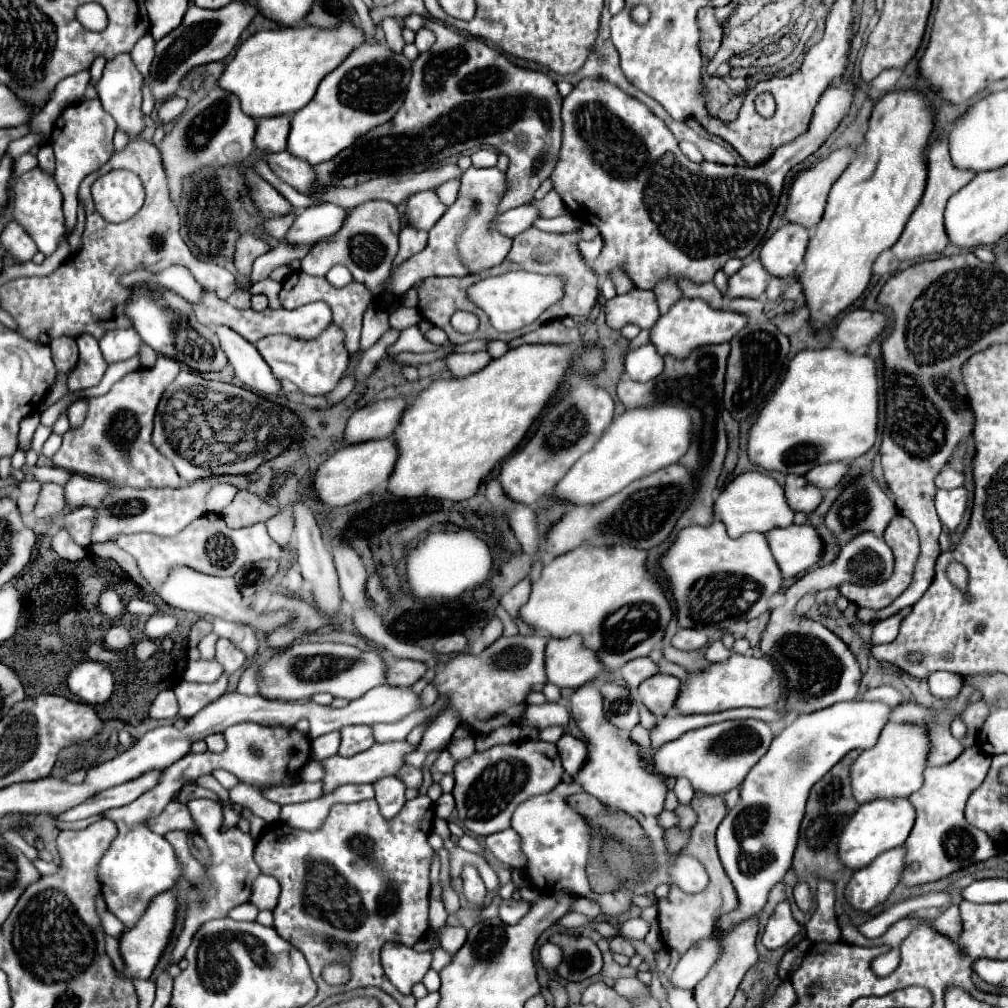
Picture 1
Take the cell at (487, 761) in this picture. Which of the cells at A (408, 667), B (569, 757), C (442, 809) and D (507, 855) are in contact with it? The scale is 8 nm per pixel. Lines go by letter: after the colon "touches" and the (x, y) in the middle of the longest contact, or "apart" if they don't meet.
A: apart
B: touches (560, 758)
C: touches (454, 799)
D: touches (496, 832)

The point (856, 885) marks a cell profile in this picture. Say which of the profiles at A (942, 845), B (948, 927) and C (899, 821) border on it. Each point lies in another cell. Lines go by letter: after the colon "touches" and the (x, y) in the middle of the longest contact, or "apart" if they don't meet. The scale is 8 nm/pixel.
A: touches (904, 863)
B: apart
C: touches (877, 856)

